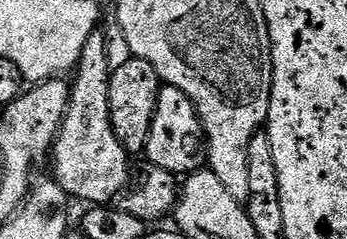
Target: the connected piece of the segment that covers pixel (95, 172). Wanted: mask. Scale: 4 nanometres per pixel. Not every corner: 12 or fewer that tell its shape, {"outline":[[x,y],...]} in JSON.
{"outline":[[105,33],[86,38],[50,153],[73,201],[111,205],[130,157],[110,122]]}

